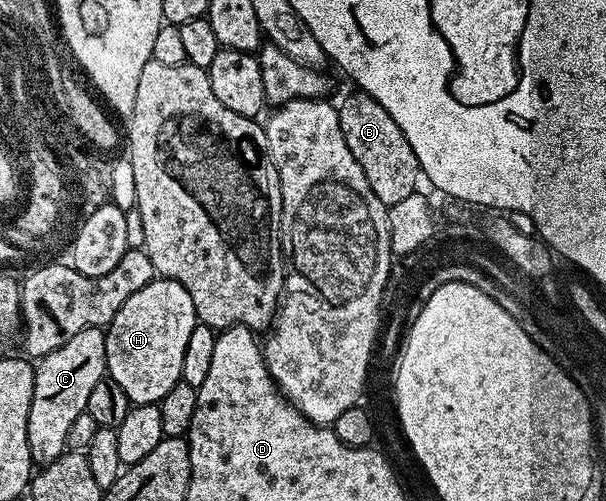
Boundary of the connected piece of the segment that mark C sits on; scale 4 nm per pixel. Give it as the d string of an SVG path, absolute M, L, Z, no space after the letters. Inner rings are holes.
M86 328L81 330L81 334L73 334L73 338L65 342L65 346L53 350L38 361L27 427L32 465L48 464L63 452L68 451L69 426L73 426L77 414L87 411L89 390L93 390L97 382L105 379L106 341L107 337L103 328Z

